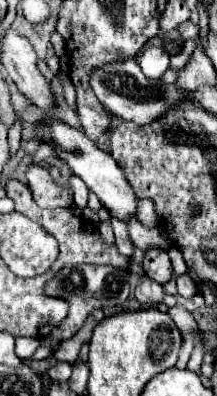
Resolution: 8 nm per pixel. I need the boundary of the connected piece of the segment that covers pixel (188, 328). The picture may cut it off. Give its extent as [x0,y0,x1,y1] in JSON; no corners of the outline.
[169,306,201,368]

